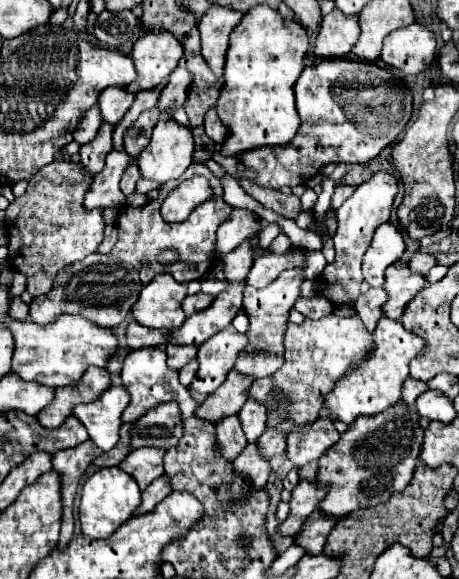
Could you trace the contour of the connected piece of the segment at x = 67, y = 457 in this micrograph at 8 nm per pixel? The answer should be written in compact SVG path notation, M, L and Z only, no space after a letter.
M83 442L81 446L61 450L53 456L53 470L61 476L61 502L63 502L63 518L57 548L65 550L69 540L73 538L73 498L77 490L77 482L95 456L101 452L93 448L93 442Z

